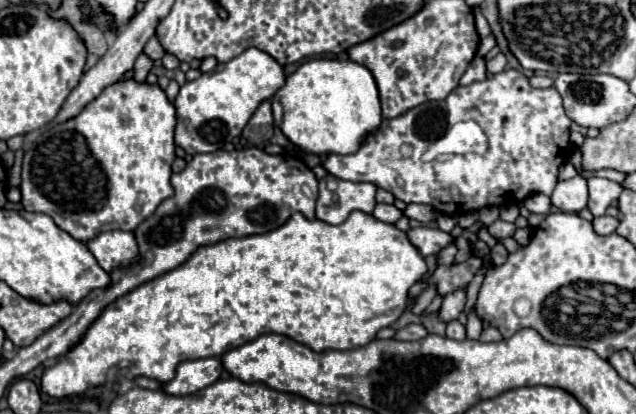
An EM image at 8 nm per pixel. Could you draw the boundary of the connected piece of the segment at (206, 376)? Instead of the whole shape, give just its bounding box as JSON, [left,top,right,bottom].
[164,357,224,395]

